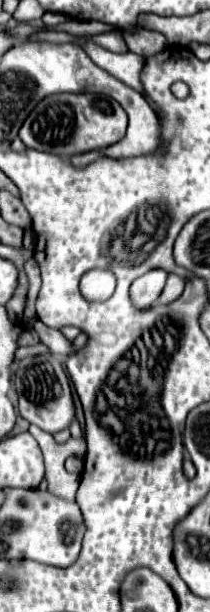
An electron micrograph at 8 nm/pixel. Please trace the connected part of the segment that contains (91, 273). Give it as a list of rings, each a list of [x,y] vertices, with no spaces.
[[[88,270],[80,280],[80,292],[90,302],[104,302],[112,296],[116,278],[110,270]]]

